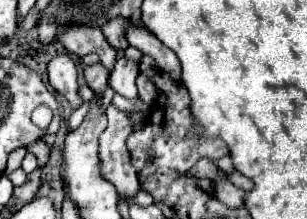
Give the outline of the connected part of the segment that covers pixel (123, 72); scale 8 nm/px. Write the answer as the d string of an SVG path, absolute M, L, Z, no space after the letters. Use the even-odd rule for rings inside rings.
M126 58L118 60L114 70L112 70L112 76L110 76L110 86L116 94L128 98L128 100L134 100L138 98L138 92L136 92L136 80L138 76L138 64L136 62L130 62Z

